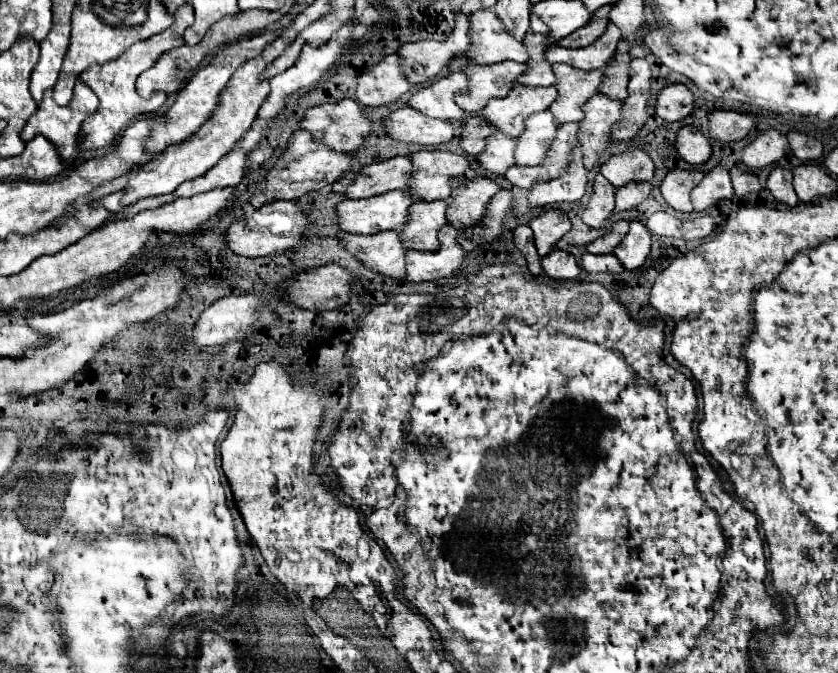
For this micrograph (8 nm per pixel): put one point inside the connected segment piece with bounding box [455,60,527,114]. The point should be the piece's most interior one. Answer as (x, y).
(496, 81)

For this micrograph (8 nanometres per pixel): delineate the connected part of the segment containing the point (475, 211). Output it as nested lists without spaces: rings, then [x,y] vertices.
[[[467,172],[467,182],[463,186],[455,186],[451,194],[451,204],[447,210],[447,220],[455,228],[477,226],[481,218],[485,218],[485,210],[489,200],[501,190],[501,186],[481,174]]]

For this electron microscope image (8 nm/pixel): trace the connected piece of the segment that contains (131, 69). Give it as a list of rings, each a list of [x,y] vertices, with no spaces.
[[[183,4],[177,14],[175,14],[175,22],[161,34],[155,34],[143,42],[135,42],[135,46],[129,46],[127,54],[119,56],[117,60],[103,64],[103,66],[91,66],[91,70],[85,70],[79,80],[83,80],[83,84],[87,84],[99,98],[99,108],[93,116],[89,116],[79,132],[79,152],[87,152],[87,150],[97,150],[97,148],[105,148],[109,144],[113,144],[113,140],[119,136],[119,132],[123,130],[123,126],[127,126],[131,120],[135,120],[141,114],[155,114],[163,102],[165,102],[165,94],[153,94],[151,100],[143,100],[139,98],[139,94],[135,92],[135,80],[137,76],[151,68],[153,62],[167,50],[183,46],[183,32],[187,26],[191,26],[193,22],[193,10],[189,4]]]

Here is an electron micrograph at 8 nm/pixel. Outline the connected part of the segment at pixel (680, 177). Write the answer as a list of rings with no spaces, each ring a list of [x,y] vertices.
[[[675,168],[671,170],[665,180],[661,182],[661,194],[665,198],[665,202],[675,210],[675,212],[683,212],[683,214],[691,214],[693,206],[691,206],[691,190],[701,182],[703,172],[699,170],[681,170]]]

